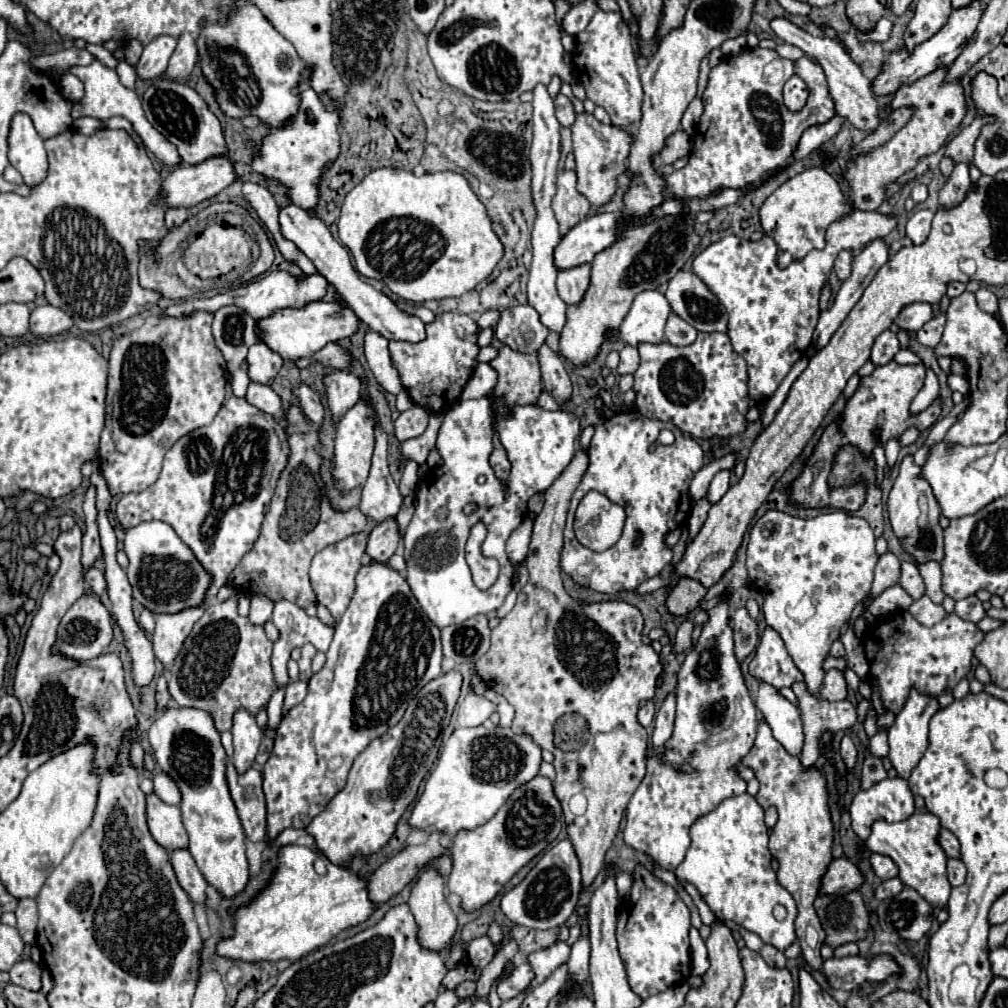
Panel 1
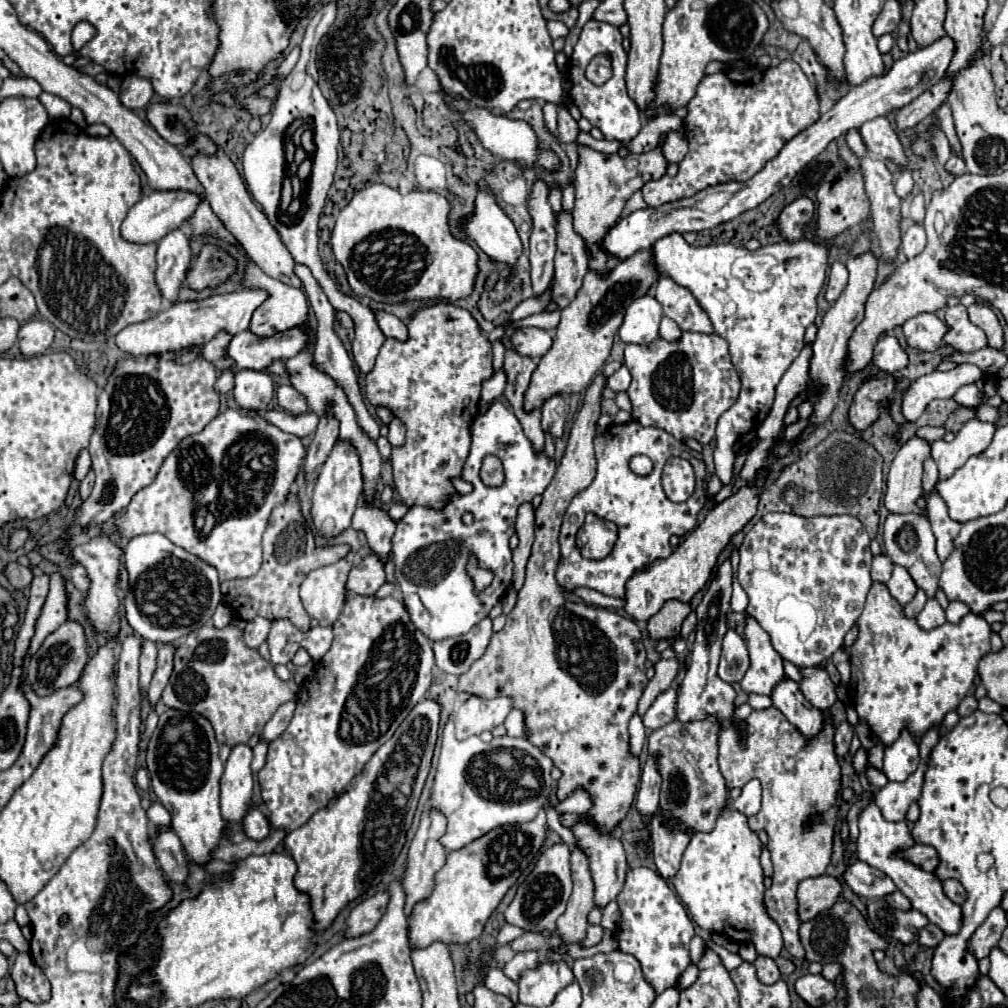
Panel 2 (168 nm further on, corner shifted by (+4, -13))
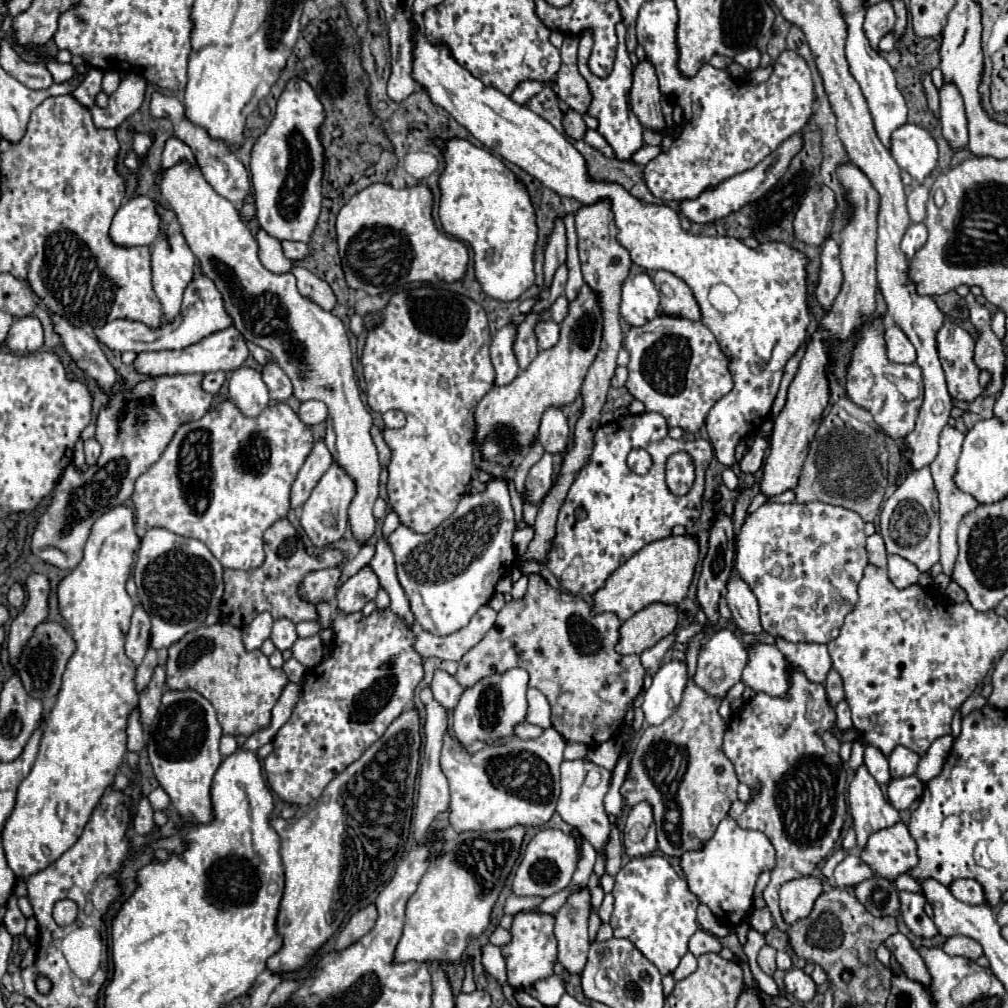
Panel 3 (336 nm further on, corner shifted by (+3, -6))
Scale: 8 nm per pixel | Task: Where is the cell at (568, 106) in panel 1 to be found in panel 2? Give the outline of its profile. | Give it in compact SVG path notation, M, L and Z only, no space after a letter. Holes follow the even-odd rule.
M561 106L561 108L559 108L559 134L557 134L559 142L563 142L563 144L575 142L577 132L579 132L577 122L571 118L571 114L567 112L567 108Z

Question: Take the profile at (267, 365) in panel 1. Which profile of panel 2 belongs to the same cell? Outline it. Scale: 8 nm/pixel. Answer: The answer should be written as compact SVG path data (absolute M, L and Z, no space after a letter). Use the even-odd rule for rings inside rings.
M237 370L235 372L235 400L247 410L265 410L275 394L273 378L269 372Z

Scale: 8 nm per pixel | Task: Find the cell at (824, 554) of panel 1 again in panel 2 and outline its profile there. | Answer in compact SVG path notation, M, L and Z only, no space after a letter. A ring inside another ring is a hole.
M765 514L745 536L741 548L739 548L739 572L737 572L737 580L739 584L745 588L747 596L749 596L749 606L747 606L747 614L753 616L759 626L771 636L771 644L773 648L779 652L779 656L783 660L789 660L791 664L799 666L799 668L807 668L807 666L819 666L823 664L823 660L829 660L831 654L843 646L843 638L849 632L849 628L855 624L857 616L861 616L863 612L863 604L865 604L865 596L873 584L869 570L871 570L871 560L873 554L869 550L869 536L865 532L865 526L853 518L853 516L813 516L813 518L803 518L803 516L795 516L795 514Z

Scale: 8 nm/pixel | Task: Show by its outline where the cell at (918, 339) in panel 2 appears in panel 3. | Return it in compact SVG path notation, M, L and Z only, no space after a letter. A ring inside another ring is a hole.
M946 321L938 331L938 353L946 373L948 391L956 401L974 401L982 387L978 383L980 369L974 363L974 339L972 335Z

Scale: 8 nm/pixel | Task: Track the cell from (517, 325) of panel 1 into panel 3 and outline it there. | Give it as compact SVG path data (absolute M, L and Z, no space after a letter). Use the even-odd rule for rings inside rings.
M540 321L536 325L536 337L538 337L538 347L540 349L550 349L558 343L560 325L554 323L554 321Z

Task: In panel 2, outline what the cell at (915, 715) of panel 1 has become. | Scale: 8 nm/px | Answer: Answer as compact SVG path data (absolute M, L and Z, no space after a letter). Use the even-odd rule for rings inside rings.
M905 728L901 736L885 748L883 772L891 782L905 782L919 764L919 746L913 734Z

